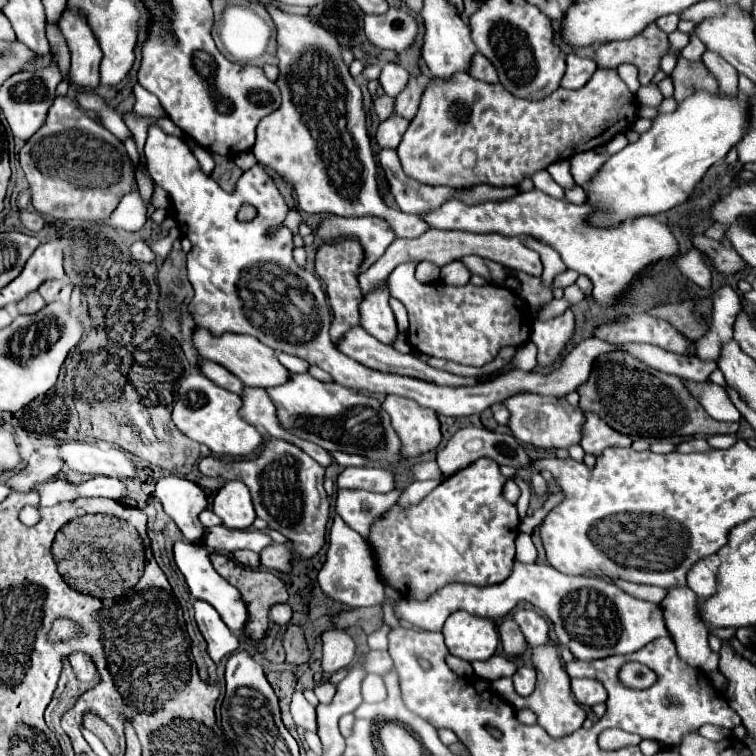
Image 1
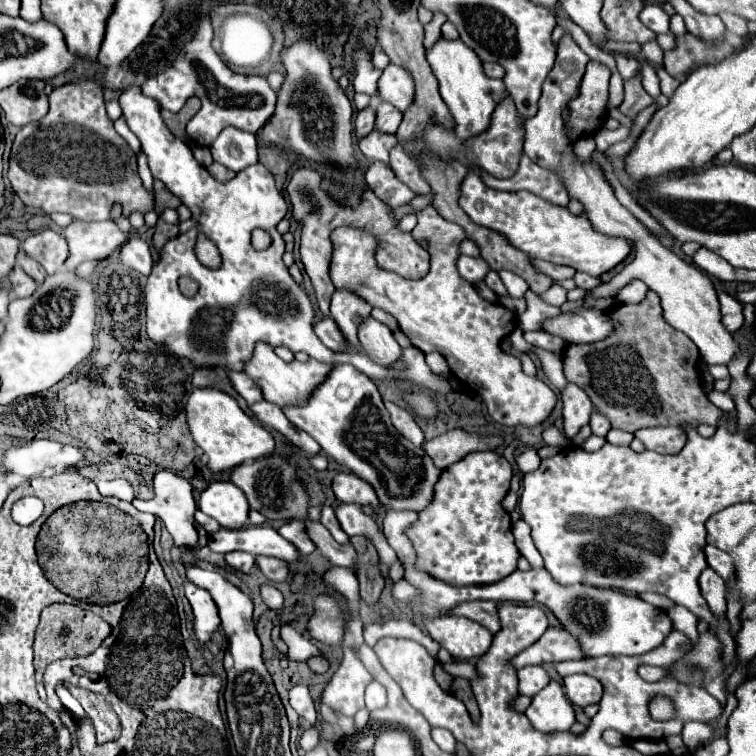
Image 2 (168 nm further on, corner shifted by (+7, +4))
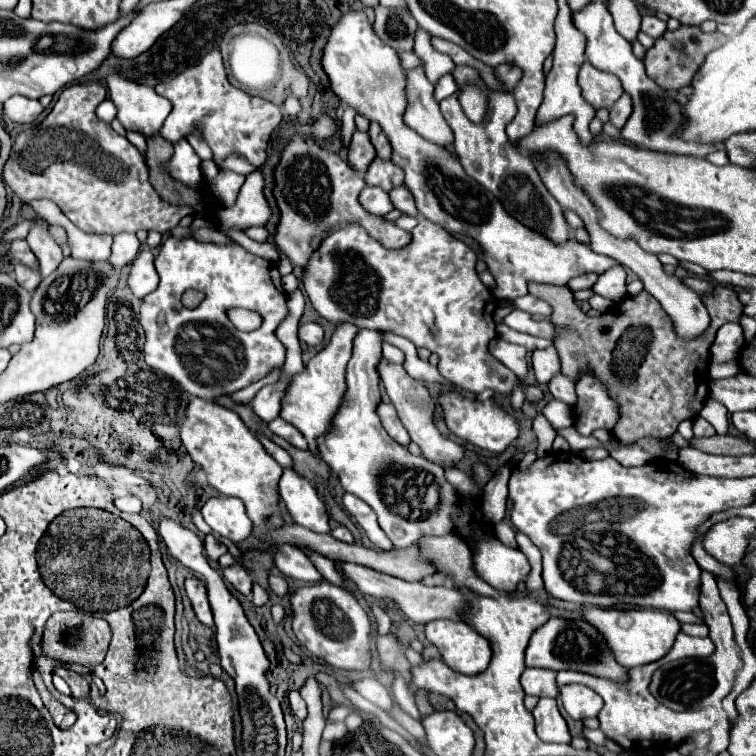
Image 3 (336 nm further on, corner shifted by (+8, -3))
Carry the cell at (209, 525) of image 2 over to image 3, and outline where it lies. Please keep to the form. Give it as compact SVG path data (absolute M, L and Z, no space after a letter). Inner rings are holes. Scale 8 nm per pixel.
M205 536L205 554L207 554L207 558L211 558L211 560L219 560L219 556L223 556L223 554L227 554L227 546L221 542L221 540L217 540L215 536Z

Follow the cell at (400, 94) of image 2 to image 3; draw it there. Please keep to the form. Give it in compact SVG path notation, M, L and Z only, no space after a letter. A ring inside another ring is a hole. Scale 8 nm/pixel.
M423 68L407 72L407 98L409 106L405 112L405 124L409 124L419 136L439 146L453 144L453 132L445 122L439 102L433 98L433 86L423 74Z

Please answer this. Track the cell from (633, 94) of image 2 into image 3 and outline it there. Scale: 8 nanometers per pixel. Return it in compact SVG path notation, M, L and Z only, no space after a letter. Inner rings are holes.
M625 94L615 102L615 106L611 108L611 114L609 114L609 118L611 118L611 122L615 124L615 128L623 128L625 126L625 122L627 122L627 118L631 116L631 98L627 98Z

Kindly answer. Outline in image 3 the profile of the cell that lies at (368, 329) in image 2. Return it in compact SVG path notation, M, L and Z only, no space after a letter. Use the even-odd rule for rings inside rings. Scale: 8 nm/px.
M381 362L379 364L379 376L381 376L381 382L387 390L387 396L391 398L403 426L407 428L409 436L413 442L419 444L423 456L429 460L429 462L435 462L443 468L451 468L455 464L459 464L463 460L463 454L465 454L465 448L455 444L453 440L441 436L441 432L435 428L433 424L433 408L435 408L435 400L433 396L425 390L425 386L419 382L419 380L413 380L401 364L389 364L389 362Z

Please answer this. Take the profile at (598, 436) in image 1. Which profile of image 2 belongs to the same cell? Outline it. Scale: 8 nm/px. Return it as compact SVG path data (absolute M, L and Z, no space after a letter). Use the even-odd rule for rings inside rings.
M568 383L568 387L560 395L564 403L564 433L566 437L574 437L580 433L584 425L590 423L590 415L594 407L590 397L572 383Z

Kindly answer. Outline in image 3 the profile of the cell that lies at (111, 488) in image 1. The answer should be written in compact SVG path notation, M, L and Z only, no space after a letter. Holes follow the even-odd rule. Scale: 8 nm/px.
M119 496L119 498L115 500L115 506L117 506L119 510L123 510L123 512L138 513L142 509L142 502L137 496Z

